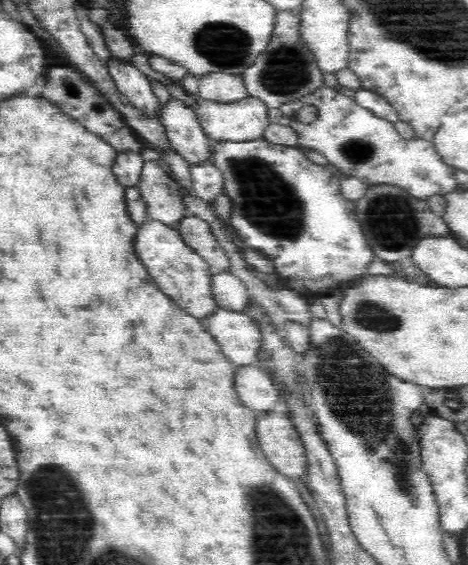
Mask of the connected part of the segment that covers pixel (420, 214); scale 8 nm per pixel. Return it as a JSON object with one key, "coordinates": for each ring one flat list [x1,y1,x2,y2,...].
{"coordinates":[[394,186,372,187,366,191,360,199,360,229,368,235,368,243,372,243,376,255,386,263,398,263,406,257,409,261,418,242,450,234,447,223,428,209,425,200,412,199,406,190]]}

